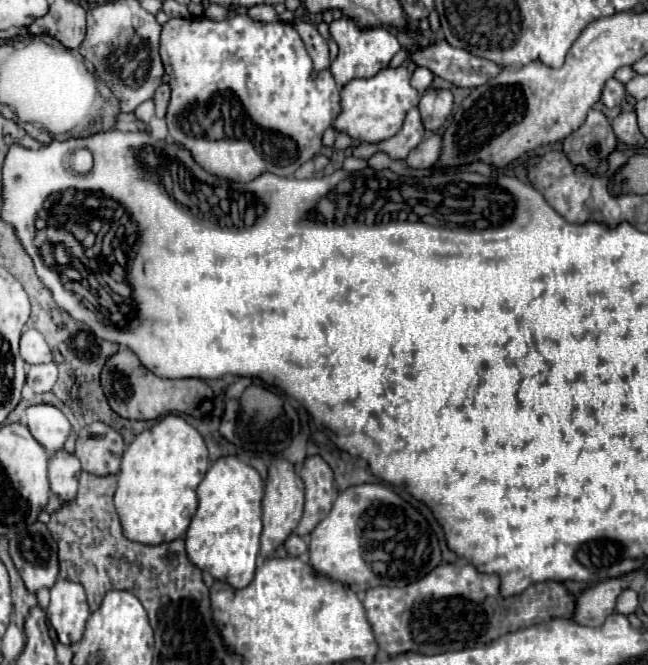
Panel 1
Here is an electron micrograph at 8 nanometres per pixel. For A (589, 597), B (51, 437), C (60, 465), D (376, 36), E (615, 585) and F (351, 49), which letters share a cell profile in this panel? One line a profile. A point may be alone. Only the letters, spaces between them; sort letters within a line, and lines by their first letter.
A E
B
C
D F

